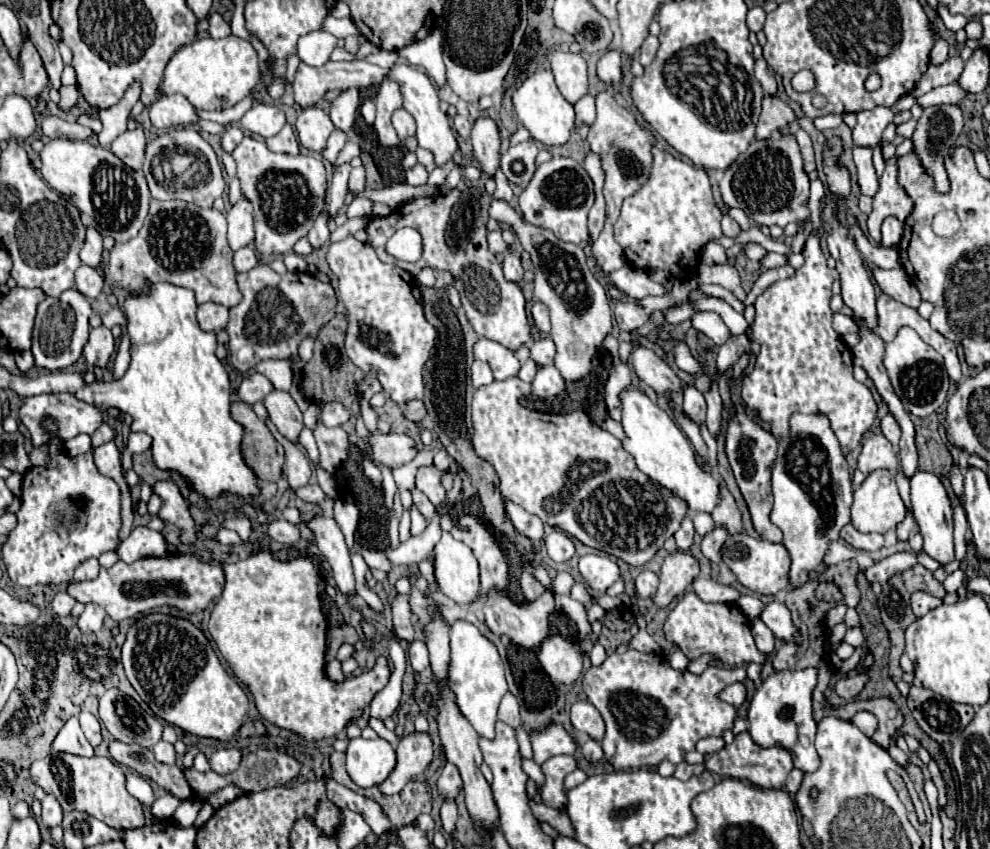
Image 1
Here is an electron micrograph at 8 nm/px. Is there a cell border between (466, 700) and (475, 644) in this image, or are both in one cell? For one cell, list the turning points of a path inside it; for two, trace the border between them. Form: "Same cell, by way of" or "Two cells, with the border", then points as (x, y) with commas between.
Same cell, by way of (475, 672)

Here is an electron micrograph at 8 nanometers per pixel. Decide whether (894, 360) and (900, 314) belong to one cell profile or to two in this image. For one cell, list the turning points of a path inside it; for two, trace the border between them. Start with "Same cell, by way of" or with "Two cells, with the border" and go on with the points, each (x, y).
Two cells, with the border (886, 345), (890, 344), (897, 337), (901, 328), (912, 328), (921, 337), (923, 342), (932, 346), (944, 358), (944, 365), (950, 381)

